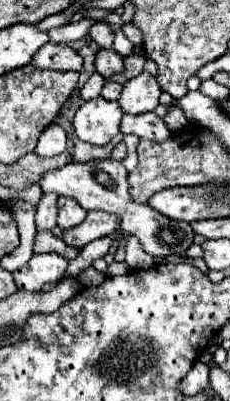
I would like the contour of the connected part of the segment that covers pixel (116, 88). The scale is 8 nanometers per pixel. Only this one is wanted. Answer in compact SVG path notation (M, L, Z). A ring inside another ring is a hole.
M106 82L104 84L104 88L102 88L102 98L104 100L118 100L118 96L120 96L120 92L122 92L122 84L118 84L118 82Z

